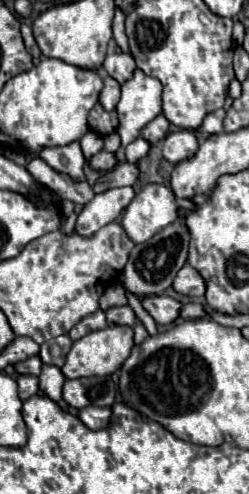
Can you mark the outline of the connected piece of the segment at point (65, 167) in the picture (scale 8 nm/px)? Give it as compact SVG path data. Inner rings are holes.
M73 141L63 147L43 147L39 157L43 161L47 161L47 165L57 169L59 173L67 173L73 179L85 179L85 175L83 175L85 157L83 157L79 141Z

